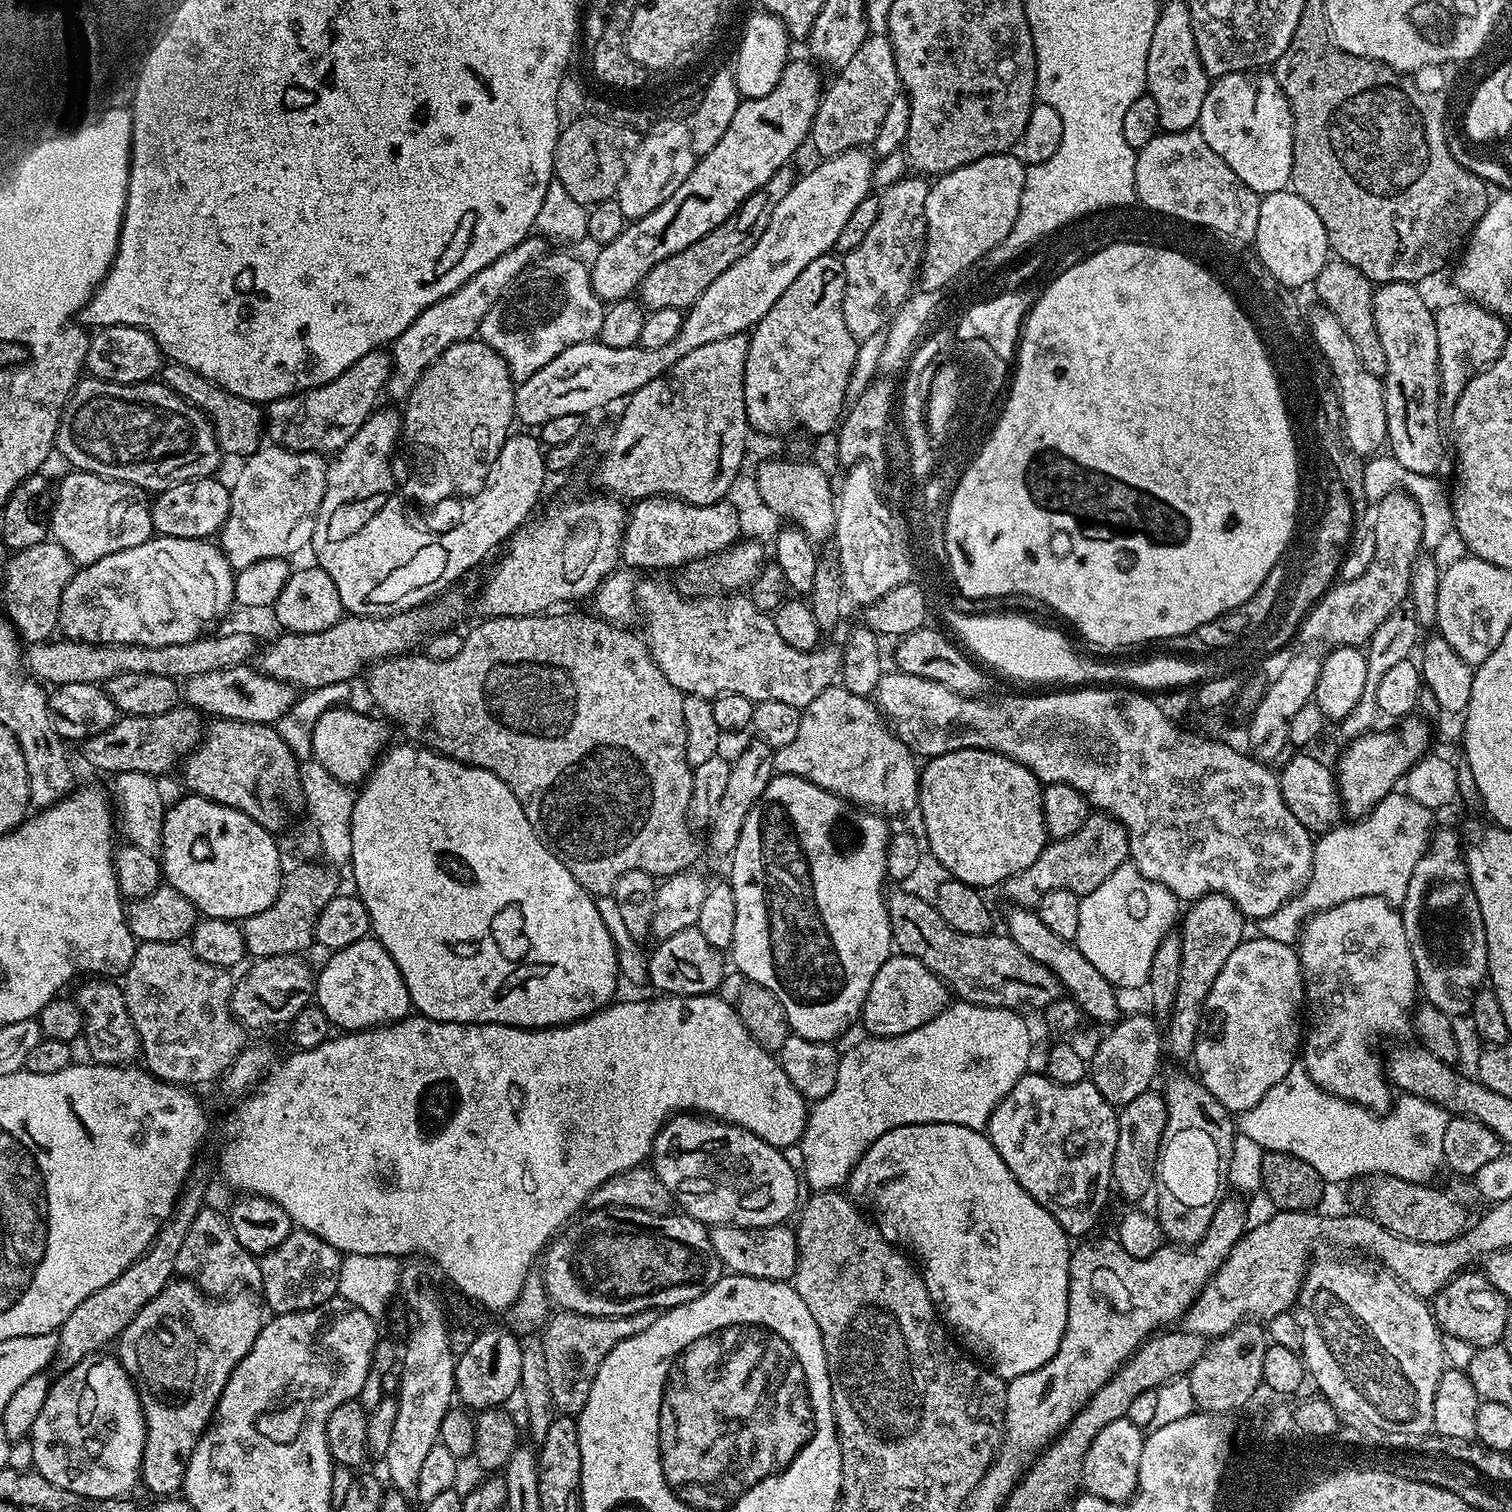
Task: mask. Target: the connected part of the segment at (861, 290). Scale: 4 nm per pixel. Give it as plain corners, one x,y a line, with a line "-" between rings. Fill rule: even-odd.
909,174
903,180
894,182
886,191
879,193
880,209
874,227
866,238
854,250
843,257
846,270
846,290
842,302
842,318
846,318
846,328
857,342
869,338
872,334
885,331
899,308
907,302
914,292
918,280
920,262
924,259
924,241
928,238
926,226
926,194
929,181
920,174

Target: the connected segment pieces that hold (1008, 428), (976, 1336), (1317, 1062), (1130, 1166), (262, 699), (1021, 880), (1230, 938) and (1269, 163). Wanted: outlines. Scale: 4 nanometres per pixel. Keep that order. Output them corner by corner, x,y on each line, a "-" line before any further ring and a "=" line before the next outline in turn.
1111,242
1111,243
1108,243
1108,244
1107,244
1107,245
1105,245
1105,247
1104,247
1104,248
1102,248
1102,249
1099,249
1099,250
1097,250
1097,251
1096,251
1096,252
1095,252
1095,253
1093,253
1093,255
1092,255
1092,256
1087,256
1087,257
1085,257
1085,259
1084,259
1084,260
1082,260
1082,261
1079,261
1079,262
1078,262
1078,263
1076,263
1076,264
1074,264
1074,265
1072,265
1072,266
1070,266
1070,267
1069,267
1069,268
1066,268
1066,269
1063,269
1063,271
1061,271
1061,272
1060,272
1060,273
1059,273
1059,274
1056,274
1056,275
1058,275
1058,276
1056,276
1056,277
1054,277
1054,278
1053,278
1053,280
1052,280
1052,281
1050,281
1050,282
1049,282
1049,284
1048,284
1048,288
1049,288
1049,290
1050,290
1050,291
1052,291
1052,292
1046,292
1046,290
1044,290
1044,291
1041,291
1041,292
1040,292
1040,293
1039,293
1039,295
1038,295
1038,296
1037,296
1037,297
1036,297
1036,299
1035,299
1035,303
1034,303
1034,304
1032,304
1032,306
1031,306
1031,307
1030,307
1030,308
1029,308
1029,310
1028,310
1028,312
1027,312
1027,316
1025,316
1025,318
1024,318
1024,322
1023,322
1023,331
1022,331
1022,332
1021,332
1021,334
1020,334
1020,338
1019,338
1019,345
1018,345
1018,351
1017,351
1017,352
1016,352
1016,353
1015,353
1015,357
1014,357
1014,365
1015,365
1015,364
1016,364
1016,377
1014,377
1014,378
1013,378
1013,380
1012,380
1012,377
1011,377
1011,380
1010,380
1010,387
1009,387
1009,388
1008,388
1008,389
1007,389
1007,392
1006,392
1006,397
1007,397
1007,396
1008,396
1008,401
1006,401
1006,402
1005,402
1005,404
1004,404
1004,409
1002,409
1002,410
1001,410
1001,412
1000,412
1000,416
1001,416
1001,418
1002,418
1002,419
1004,419
1004,420
1000,420
1000,421
998,421
998,422
997,422
997,424
994,424
994,427
993,427
993,428
992,428
992,429
991,429
991,431
989,431
989,433
988,433
988,435
987,435
987,440
986,440
986,441
984,441
984,445
982,445
982,446
981,446
981,447
980,447
980,448
979,448
979,449
978,449
978,451
977,451
977,452
976,452
976,453
975,453
975,455
973,455
973,456
972,456
972,457
971,457
971,460
970,460
970,463
969,463
969,464
968,464
968,465
967,465
967,468
966,468
966,469
965,469
965,471
964,471
964,472
963,472
963,473
962,473
962,474
961,474
961,476
960,476
960,480
959,480
959,481
958,481
958,482
957,482
957,484
956,484
956,486
955,486
955,488
953,488
953,490
952,490
952,491
951,491
951,495
950,495
950,496
949,496
949,497
948,497
948,505
947,505
947,512
946,512
946,514
945,514
945,546
946,546
946,554
947,554
947,555
948,555
948,564
949,564
949,569
950,569
950,570
951,570
951,571
952,571
952,584
953,584
953,585
954,585
954,588
955,588
955,590
956,590
956,588
957,588
957,590
958,590
958,591
960,591
960,592
961,592
961,594
962,594
962,595
964,595
964,596
965,596
965,598
966,598
966,599
968,599
968,600
992,600
992,599
994,599
994,598
995,598
995,596
1029,596
1029,598
1030,598
1030,599
1032,599
1032,600
1041,600
1041,602
1042,602
1042,603
1044,603
1044,604
1045,604
1045,606
1046,606
1046,607
1048,607
1048,608
1053,608
1053,610
1054,610
1054,611
1056,611
1056,612
1057,612
1057,614
1058,614
1058,615
1060,615
1060,616
1065,616
1065,618
1066,618
1066,619
1068,619
1068,620
1076,620
1076,628
1077,628
1077,630
1078,630
1078,631
1080,631
1080,632
1081,632
1081,634
1082,634
1082,635
1084,635
1084,636
1085,636
1085,638
1086,638
1086,639
1088,639
1088,640
1089,640
1089,642
1090,642
1090,643
1092,643
1092,644
1097,644
1097,646
1098,646
1098,647
1100,647
1100,648
1124,648
1124,647
1126,647
1126,646
1127,646
1127,644
1144,644
1144,643
1146,643
1146,642
1147,642
1147,640
1168,640
1168,639
1170,639
1170,638
1171,638
1171,636
1184,636
1184,635
1186,635
1186,634
1187,634
1187,632
1188,632
1188,635
1189,635
1189,634
1192,634
1192,633
1195,633
1195,631
1196,631
1196,628
1198,628
1198,627
1200,627
1200,626
1202,626
1202,624
1203,624
1203,623
1206,623
1206,622
1210,622
1210,620
1211,620
1211,619
1214,619
1214,618
1218,618
1218,616
1219,616
1219,615
1222,615
1222,614
1223,614
1223,613
1224,613
1224,612
1228,612
1228,611
1230,611
1230,610
1232,610
1232,609
1233,609
1233,608
1238,608
1238,607
1240,607
1240,606
1242,606
1242,604
1243,604
1243,603
1245,603
1245,602
1247,602
1247,601
1248,601
1248,600
1249,600
1249,599
1250,599
1250,598
1251,598
1251,596
1252,596
1252,595
1254,595
1254,594
1255,594
1255,592
1256,592
1256,591
1257,591
1257,590
1259,590
1259,587
1260,587
1260,577
1262,577
1262,576
1264,576
1264,572
1268,572
1268,568
1272,568
1272,560
1276,560
1276,552
1280,552
1280,548
1284,548
1284,541
1286,541
1286,540
1288,540
1288,529
1290,529
1290,528
1292,528
1292,509
1293,509
1293,505
1294,505
1294,504
1296,504
1296,464
1292,464
1292,440
1288,440
1288,424
1284,424
1284,408
1280,408
1280,396
1276,396
1276,380
1272,380
1272,372
1271,372
1271,370
1270,370
1270,369
1268,369
1268,364
1264,364
1264,352
1260,352
1260,344
1256,344
1256,336
1252,336
1252,328
1248,328
1248,323
1247,323
1247,322
1246,322
1246,321
1244,321
1244,316
1240,316
1240,312
1236,312
1236,308
1232,308
1232,300
1228,300
1228,296
1224,296
1224,292
1220,292
1220,288
1216,288
1216,284
1212,284
1212,280
1208,280
1208,276
1204,276
1204,272
1200,272
1200,268
1192,268
1192,264
1188,264
1188,260
1180,260
1180,256
1172,256
1172,252
1169,252
1169,250
1167,250
1167,249
1166,249
1166,248
1165,248
1165,247
1149,247
1149,245
1146,245
1146,244
1129,244
1129,243
1127,243
1127,242
1121,242
1121,244
1117,244
1117,242
=
957,1124
898,1126
894,1130
882,1134
882,1138
878,1138
878,1142
874,1142
874,1146
870,1146
870,1150
866,1150
866,1154
862,1156
850,1174
846,1192
851,1199
856,1201
857,1205
868,1204
867,1211
874,1217
880,1233
891,1244
907,1250
915,1257
922,1269
924,1285
930,1294
932,1305
935,1306
941,1321
949,1329
957,1328
989,1360
987,1363
990,1365
991,1371
995,1372
1001,1380
1007,1382
1022,1374
1030,1374
1030,1370
1038,1370
1038,1366
1046,1366
1046,1362
1050,1362
1050,1358
1054,1358
1054,1354
1058,1350
1058,1342
1062,1342
1062,1334
1066,1330
1070,1237
1042,1205
1034,1202
1034,1198
1030,1198
1030,1194
1026,1194
1024,1187
1014,1178
1014,1174
1010,1174
1006,1162
1002,1162
998,1150
994,1150
994,1146
983,1131
=
1367,896
1316,912
1300,929
1298,951
1306,1001
1306,1031
1302,1036
1304,1069
1329,1096
1360,1104
1377,1114
1387,1112
1394,1103
1393,1089
1381,1057
1372,1053
1372,1040
1379,1036
1407,1037
1404,1035
1409,1035
1413,1009
1418,1003
1416,967
1399,911
1382,898
=
1149,1090
1138,1094
1134,1102
1123,1105
1118,1112
1118,1146
1114,1150
1112,1183
1128,1200
1140,1200
1151,1193
1156,1178
1156,1163
1160,1143
1166,1130
1168,1107
1159,1091
=
239,664
226,670
189,676
182,688
182,696
191,707
222,720
241,720
251,724
275,725
290,710
298,697
297,689
281,680
270,680
255,667
=
1093,811
1082,822
1082,830
1078,834
1070,834
1070,838
1052,840
1044,845
1042,854
1026,866
1016,876
1005,880
1002,891
1012,899
1011,903
1018,908
1035,909
1042,894
1050,894
1050,890
1070,890
1082,897
1090,890
1102,886
1118,866
1129,859
1128,835
1126,830
1107,812
=
1217,892
1199,896
1197,900
1191,901
1187,908
1188,913
1185,916
1183,913
1178,924
1178,935
1182,942
1182,978
1178,978
1178,998
1174,998
1172,1015
1167,1017
1162,1044
1167,1055
1169,1052
1176,1060
1191,1061
1196,1050
1196,1039
1200,1033
1204,1003
1210,994
1210,986
1214,986
1214,978
1218,978
1218,974
1222,974
1222,966
1226,966
1226,958
1230,958
1230,954
1234,954
1234,950
1239,946
1240,941
1245,939
1244,924
1246,924
1246,917
1240,913
1235,902
=
1264,70
1217,76
1206,90
1198,130
1250,190
1283,192
1292,179
1292,115
1275,75

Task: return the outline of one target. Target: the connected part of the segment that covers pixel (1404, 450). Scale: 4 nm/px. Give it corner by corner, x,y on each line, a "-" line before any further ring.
1381,284
1372,293
1372,310
1378,342
1386,354
1386,374
1382,378
1386,402
1386,448
1401,466
1415,474
1436,476
1444,460
1444,440
1440,437
1440,367
1438,366
1438,330
1436,313
1424,301
1416,284

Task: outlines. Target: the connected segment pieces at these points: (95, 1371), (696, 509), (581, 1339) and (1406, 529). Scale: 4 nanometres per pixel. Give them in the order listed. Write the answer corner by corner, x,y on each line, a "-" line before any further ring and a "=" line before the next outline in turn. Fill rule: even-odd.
101,1355
100,1364
85,1362
59,1373
60,1380
50,1384
48,1416
38,1414
40,1419
40,1456
34,1461
35,1471
47,1480
60,1484
62,1490
81,1493
85,1501
117,1499
118,1494
128,1494
132,1484
139,1485
140,1453
146,1442
146,1430
142,1426
140,1399
132,1379
124,1373
115,1355
=
648,496
645,500
637,500
631,505
624,525
624,540
620,544
620,559
629,569
636,568
677,568
705,560
708,556
716,556
725,552
730,545
741,539
738,514
732,504
687,504
685,500
677,500
671,496
=
655,1308
629,1316
587,1316
557,1311
542,1329
555,1407
564,1414
579,1414
586,1406
586,1398
590,1398
590,1386
594,1386
602,1362
606,1362
606,1354
610,1354
618,1342
642,1334
642,1330
650,1330
657,1315
=
1403,490
1387,493
1381,500
1375,501
1376,521
1372,524
1370,539
1374,546
1374,558
1354,578
1348,582
1335,583
1321,599
1317,601
1304,617
1298,631
1298,638
1304,642
1330,642
1329,645
1339,647
1363,647
1367,645
1374,631
1389,617
1389,614
1399,611
1407,594
1410,594
1411,568
1415,564
1415,558
1422,552
1423,542
1422,516
1419,506
1413,495

